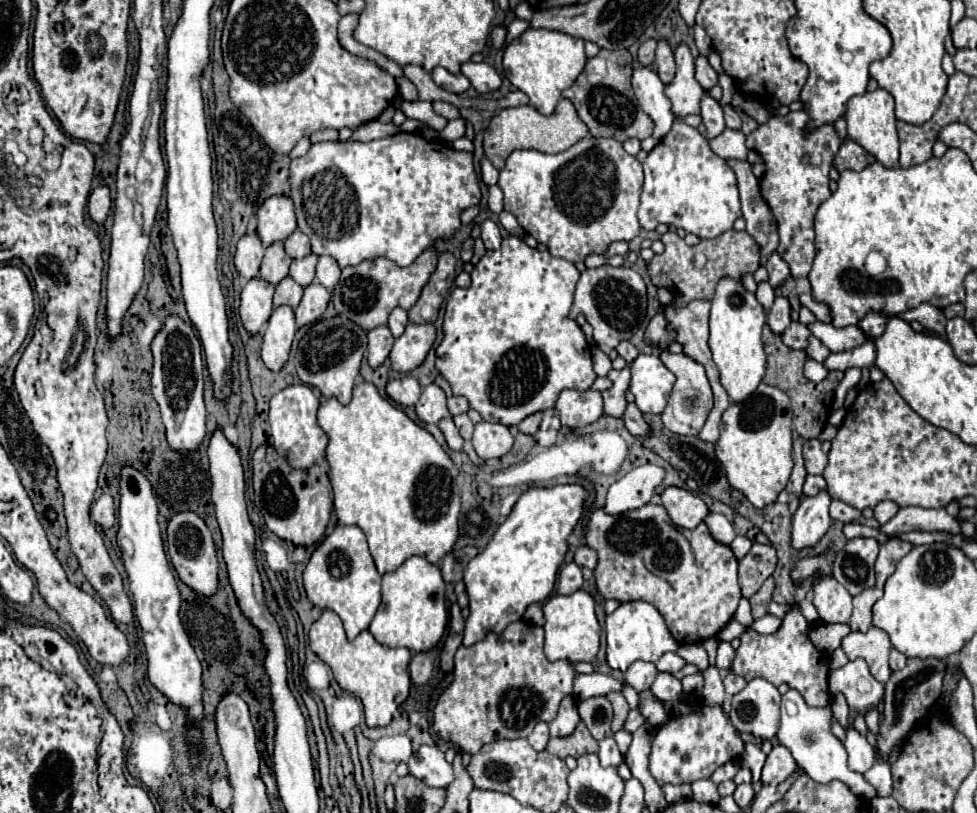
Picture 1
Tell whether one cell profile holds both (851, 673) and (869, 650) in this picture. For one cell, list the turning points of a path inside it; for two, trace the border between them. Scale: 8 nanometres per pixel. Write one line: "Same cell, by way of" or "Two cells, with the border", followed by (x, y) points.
Two cells, with the border (850, 660), (854, 661), (858, 658), (865, 659), (867, 665), (869, 666), (871, 675), (873, 675), (873, 677), (875, 677), (877, 681), (884, 683)

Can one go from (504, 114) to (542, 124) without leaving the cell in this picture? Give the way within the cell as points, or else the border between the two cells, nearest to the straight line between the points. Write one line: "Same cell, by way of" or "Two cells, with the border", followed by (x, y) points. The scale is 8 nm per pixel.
Same cell, by way of (521, 124)

